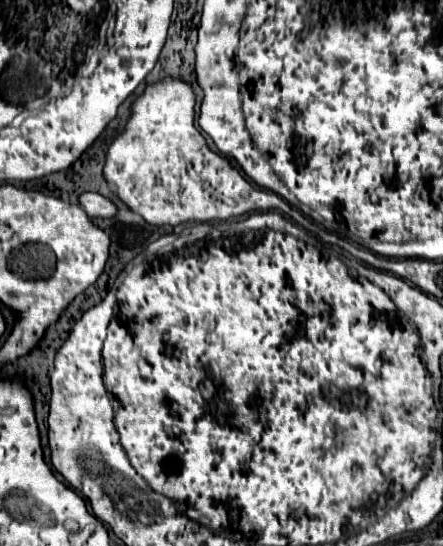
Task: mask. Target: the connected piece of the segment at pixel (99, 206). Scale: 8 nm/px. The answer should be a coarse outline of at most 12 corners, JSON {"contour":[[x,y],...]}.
{"contour":[[80,194],[78,202],[90,218],[114,216],[116,206],[108,198]]}

